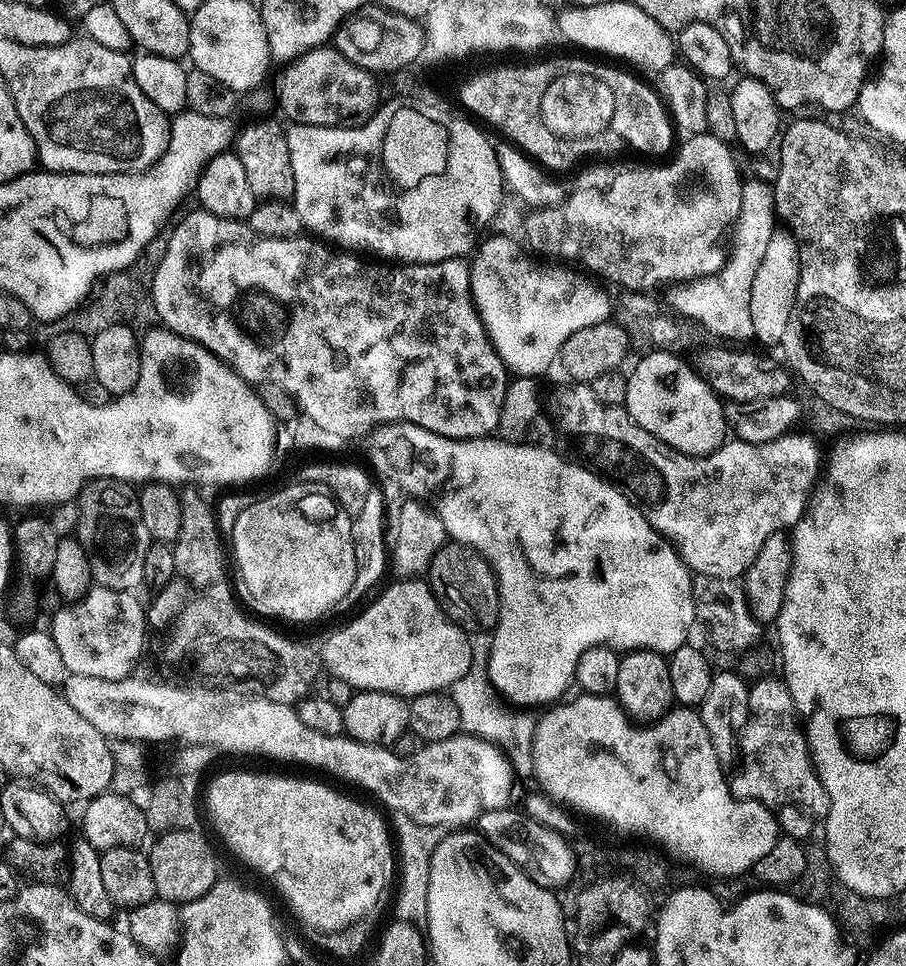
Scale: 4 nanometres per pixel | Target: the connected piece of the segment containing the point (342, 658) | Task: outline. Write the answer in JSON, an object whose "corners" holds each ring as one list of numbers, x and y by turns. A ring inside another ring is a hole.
{"corners":[[400,578,395,581,397,584,392,584,364,613,361,614,357,620,349,622,345,628,340,628,337,632,332,632,328,636,328,641,325,642,321,648,318,648,318,656,322,661,323,667,326,669,329,677,346,682,353,690,362,692,385,692,386,694,394,694,395,696,402,696,411,698,413,696,421,696,427,692,444,692,448,690,452,684,458,682,460,678,471,666,471,646,469,644,469,637,453,622,444,611,440,609,440,603,434,598,431,588,427,583,420,578]]}

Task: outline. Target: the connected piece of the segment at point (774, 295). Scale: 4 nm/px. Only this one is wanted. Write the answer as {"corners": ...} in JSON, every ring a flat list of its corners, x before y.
{"corners":[[786,228,773,229,762,263,754,274,750,290,750,319,753,321,754,338,766,346,777,347,789,322,790,310,796,300,796,292,800,281,801,263,798,262,799,243]]}

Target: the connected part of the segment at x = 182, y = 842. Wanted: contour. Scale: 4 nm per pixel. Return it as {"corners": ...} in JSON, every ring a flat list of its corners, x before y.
{"corners":[[179,828,157,835,160,837,157,838,152,852,150,851,148,861,157,897,183,906,192,900,202,898,202,894,212,889,218,879,218,873,216,873,216,860,212,857,212,848,208,845,207,838,200,832,187,832,186,829]]}

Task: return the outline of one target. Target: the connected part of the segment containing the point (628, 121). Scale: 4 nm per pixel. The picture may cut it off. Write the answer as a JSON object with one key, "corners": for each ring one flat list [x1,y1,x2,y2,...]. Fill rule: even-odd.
{"corners":[[612,66,602,73,604,84,609,87,609,92,614,96,614,118,610,125,610,131,629,149,641,152,644,156,667,157,673,151,672,132,674,125,660,93,651,83,648,84,635,71,625,70,620,66],[628,71,628,72,623,72],[669,151,669,152,668,152],[668,152,668,154,667,154]]}

